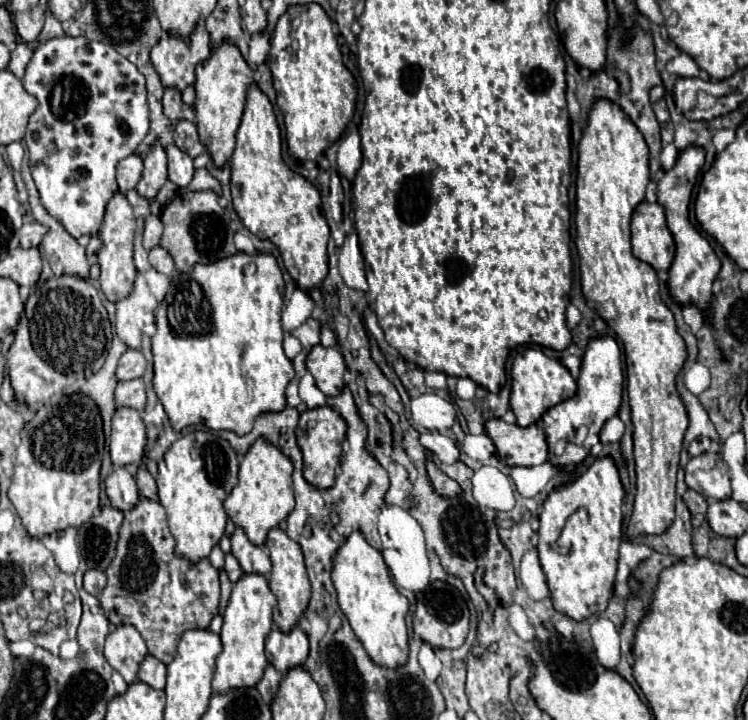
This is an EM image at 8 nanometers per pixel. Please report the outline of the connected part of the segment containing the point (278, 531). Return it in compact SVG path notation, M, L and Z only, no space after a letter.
M272 528L268 532L266 544L270 560L272 560L272 572L270 572L270 590L274 592L278 604L274 608L274 624L276 628L288 632L290 628L294 628L294 624L298 622L298 618L304 614L306 604L310 600L310 582L306 576L306 566L304 566L304 554L298 542L294 542L292 538L286 536L286 532L282 528Z

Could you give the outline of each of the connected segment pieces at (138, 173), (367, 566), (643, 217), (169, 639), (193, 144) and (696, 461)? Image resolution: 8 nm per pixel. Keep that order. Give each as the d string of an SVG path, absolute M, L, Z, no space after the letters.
M130 154L124 160L118 162L116 166L116 178L118 178L118 188L122 192L128 192L132 188L136 188L138 180L142 178L142 158L138 154Z
M354 530L344 540L344 544L336 550L334 568L332 568L332 582L334 582L334 588L338 594L338 604L340 604L342 612L346 614L354 634L358 636L358 640L364 644L366 652L370 654L370 658L376 664L382 664L388 668L396 668L396 666L404 664L408 658L408 630L406 630L406 620L404 620L408 614L408 598L398 592L398 588L394 586L392 578L388 574L386 562L382 560L382 554L368 544L368 540L362 536L360 530Z
M642 202L632 214L632 252L654 270L668 270L674 260L674 238L660 204Z
M140 498L140 502L124 512L124 522L120 526L120 538L116 546L116 556L110 562L110 568L106 570L106 586L100 592L100 604L106 614L106 618L118 626L118 624L132 624L144 638L148 652L154 654L158 660L168 664L174 658L176 652L176 640L180 634L188 628L208 628L210 620L220 610L220 582L218 582L218 570L210 564L208 558L202 558L198 562L190 562L186 558L180 558L174 554L174 536L168 530L166 524L166 510L156 500Z
M182 120L182 122L174 124L174 144L176 144L182 152L190 154L192 158L196 158L198 154L208 152L206 146L204 146L204 144L200 142L200 138L198 138L198 128L196 128L196 124L194 124L194 122L188 122L188 120Z
M704 452L690 458L686 464L686 484L710 500L724 500L732 494L728 468L718 452Z

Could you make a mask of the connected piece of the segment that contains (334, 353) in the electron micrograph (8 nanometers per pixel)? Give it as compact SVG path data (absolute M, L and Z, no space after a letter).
M320 344L314 346L306 358L306 368L326 396L336 396L342 392L346 362L338 348L326 348Z

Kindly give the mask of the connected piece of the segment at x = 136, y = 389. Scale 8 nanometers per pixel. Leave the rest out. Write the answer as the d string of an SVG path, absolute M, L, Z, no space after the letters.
M142 378L118 382L118 386L116 386L116 404L136 408L136 410L144 410L144 406L146 406L146 390L144 390Z

